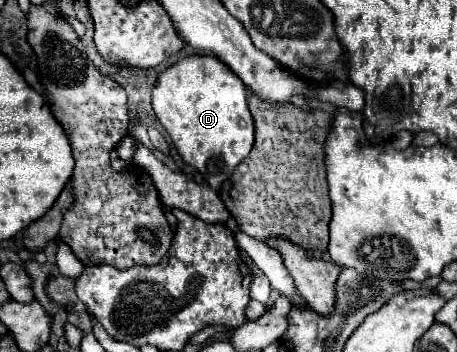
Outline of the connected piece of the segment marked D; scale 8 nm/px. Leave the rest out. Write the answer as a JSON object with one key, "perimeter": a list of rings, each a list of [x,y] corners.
{"perimeter":[[[198,54],[180,58],[176,64],[166,68],[158,76],[158,82],[152,90],[152,106],[154,106],[156,118],[168,132],[176,152],[188,166],[196,168],[210,182],[214,190],[218,190],[220,184],[230,178],[230,174],[240,164],[240,160],[244,160],[248,152],[252,150],[254,122],[248,110],[246,98],[248,98],[248,92],[244,82],[222,60],[218,60],[216,56],[198,56]]]}

